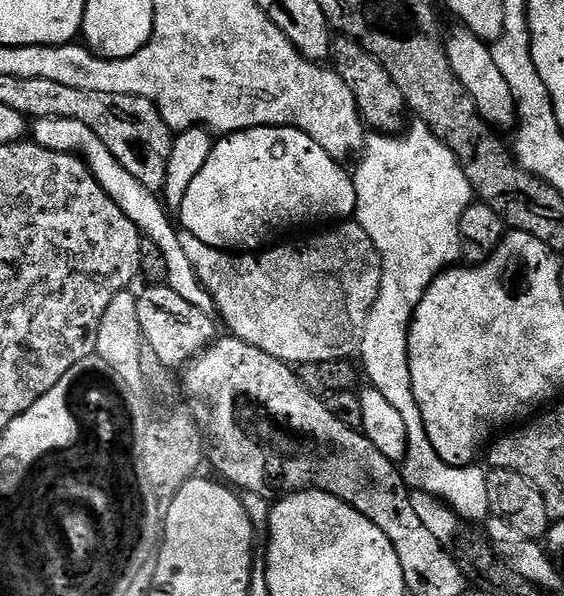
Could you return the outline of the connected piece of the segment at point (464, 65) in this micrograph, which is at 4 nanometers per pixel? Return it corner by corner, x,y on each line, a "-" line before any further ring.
456,26
453,32
447,33
444,49
450,62
450,70
454,70
466,94
474,98
477,114
493,129
511,129
516,116
516,103
514,96
510,94
510,86
506,86
506,78
502,78
502,70
498,70
498,62
494,62
491,47
479,40
469,28

